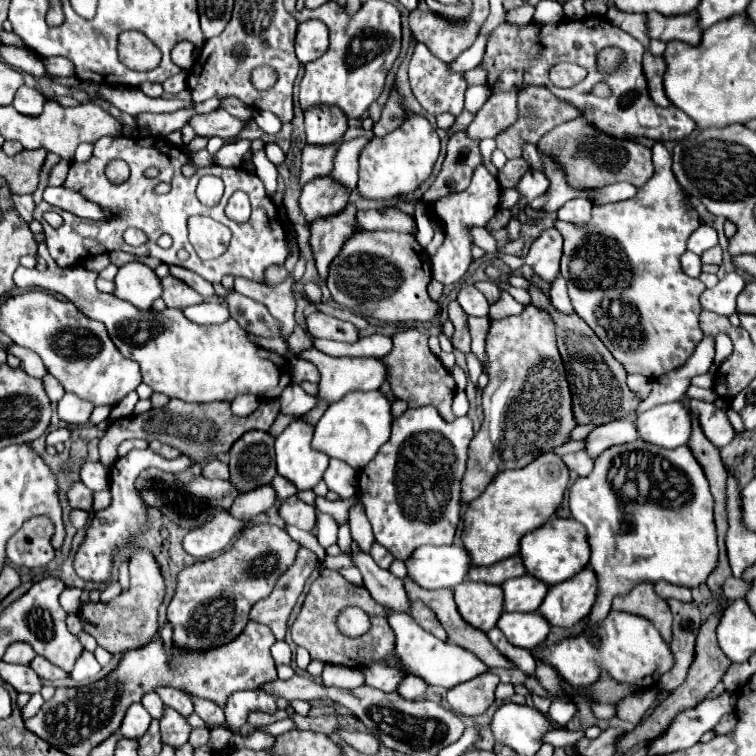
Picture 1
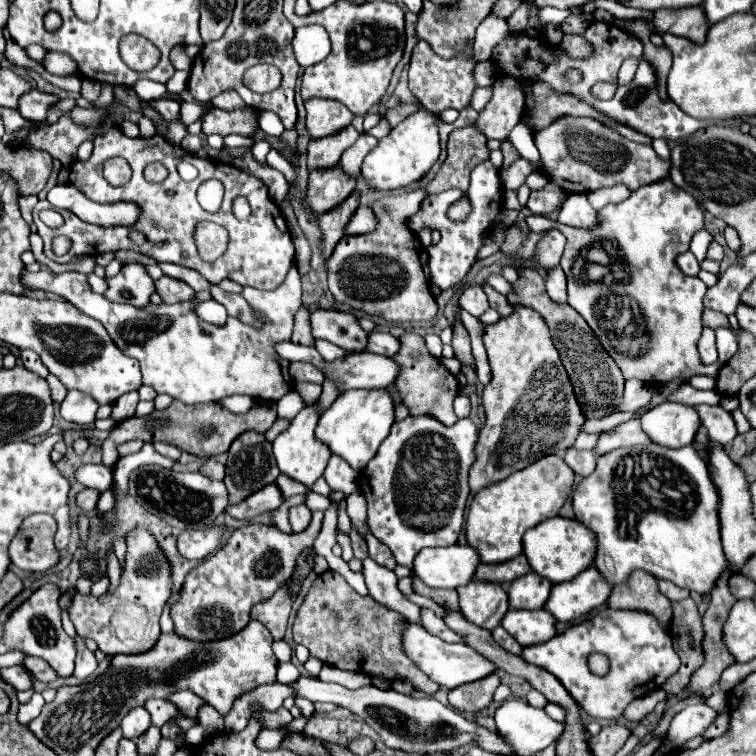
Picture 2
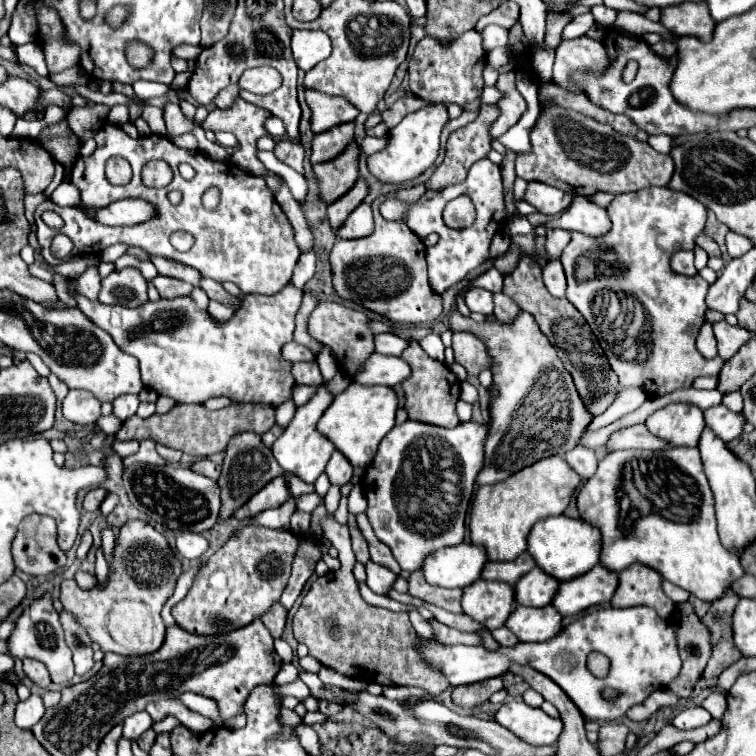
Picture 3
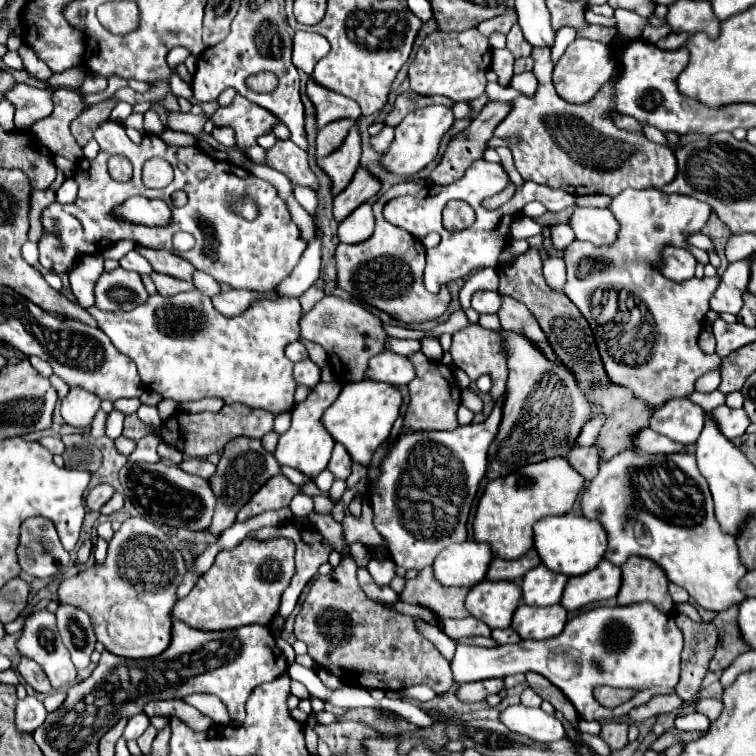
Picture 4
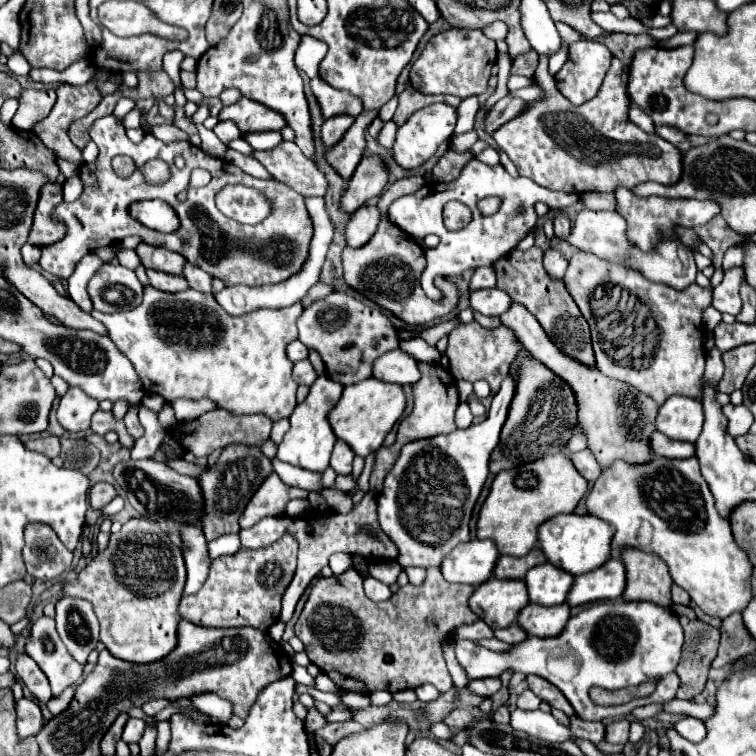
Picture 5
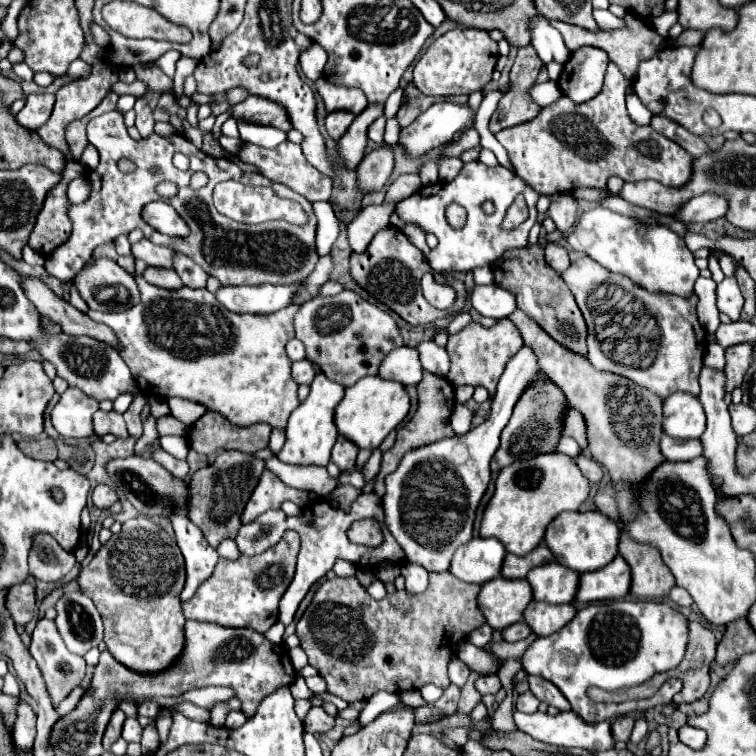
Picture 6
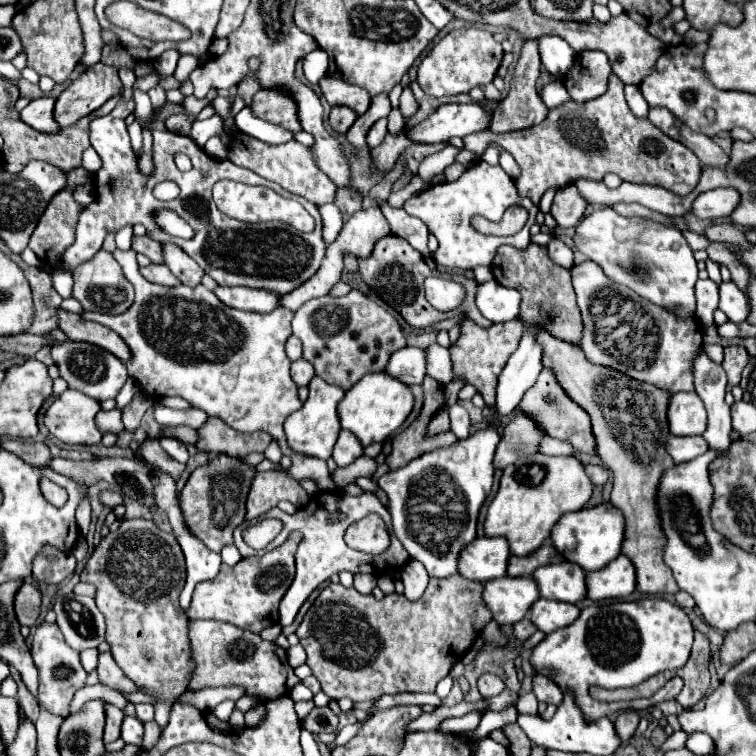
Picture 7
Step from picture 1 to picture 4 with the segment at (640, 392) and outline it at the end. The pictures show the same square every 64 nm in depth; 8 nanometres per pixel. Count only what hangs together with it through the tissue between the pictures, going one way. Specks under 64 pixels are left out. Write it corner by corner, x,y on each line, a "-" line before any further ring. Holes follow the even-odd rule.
598,416
598,418
590,420
590,422
580,430
580,434
578,434
578,438
576,438
576,446
592,446
592,444
594,444
594,436
596,436
598,430
602,428
602,424
604,424
604,416

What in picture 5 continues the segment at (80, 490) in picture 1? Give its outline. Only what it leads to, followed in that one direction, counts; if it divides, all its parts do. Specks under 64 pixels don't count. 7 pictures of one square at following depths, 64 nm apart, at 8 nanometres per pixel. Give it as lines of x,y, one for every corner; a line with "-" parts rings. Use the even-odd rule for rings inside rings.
98,482
92,486
90,490
90,506
94,510
102,510
108,502
112,502
116,496
116,490
112,488
112,484
106,484
106,482

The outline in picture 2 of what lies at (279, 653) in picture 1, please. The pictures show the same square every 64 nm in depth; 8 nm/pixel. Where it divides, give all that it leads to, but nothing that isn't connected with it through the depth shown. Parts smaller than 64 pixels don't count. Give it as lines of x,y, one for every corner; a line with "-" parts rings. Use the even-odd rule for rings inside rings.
276,640
272,648
274,648
274,654
276,654
278,662
290,662
292,650
290,650
290,646
288,646
284,640

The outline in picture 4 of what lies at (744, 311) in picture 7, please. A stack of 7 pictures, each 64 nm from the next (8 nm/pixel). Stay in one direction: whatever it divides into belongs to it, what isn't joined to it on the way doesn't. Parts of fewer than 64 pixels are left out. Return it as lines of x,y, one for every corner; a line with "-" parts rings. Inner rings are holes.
750,258
728,264
726,272
722,274
722,282
718,286
718,290
714,292
712,300
710,300
710,308
718,314
722,312
730,312
730,314
738,314
742,308
742,292
748,286
748,264

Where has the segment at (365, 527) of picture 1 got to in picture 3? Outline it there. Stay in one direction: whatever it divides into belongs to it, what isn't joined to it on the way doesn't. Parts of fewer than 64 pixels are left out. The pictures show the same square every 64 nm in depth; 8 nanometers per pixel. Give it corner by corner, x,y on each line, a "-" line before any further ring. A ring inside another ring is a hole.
356,484
348,496
348,510
352,514
366,512
366,496
364,496
364,490
360,488
360,484

